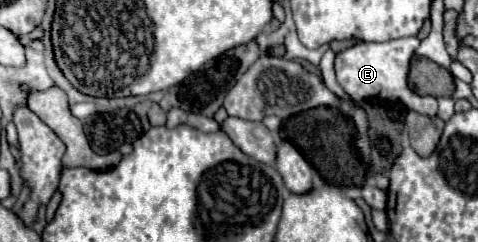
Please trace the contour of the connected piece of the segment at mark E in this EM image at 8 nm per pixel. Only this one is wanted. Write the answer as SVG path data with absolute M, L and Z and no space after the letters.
M417 37L393 39L393 41L385 41L385 43L355 43L353 47L337 53L337 57L335 57L337 83L353 99L391 99L391 101L401 101L407 109L413 109L417 113L435 117L437 99L435 97L419 97L407 85L409 59L413 57L417 47L419 47L419 39Z

